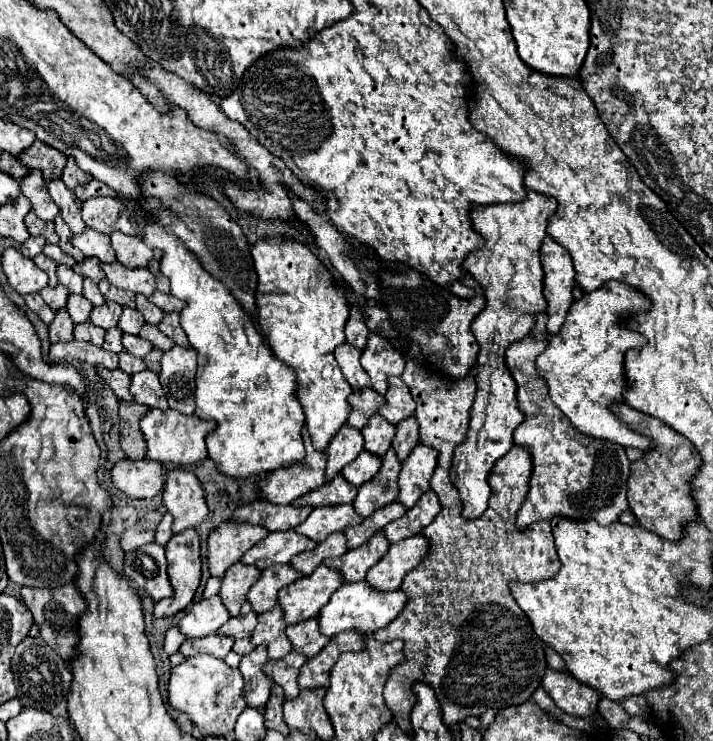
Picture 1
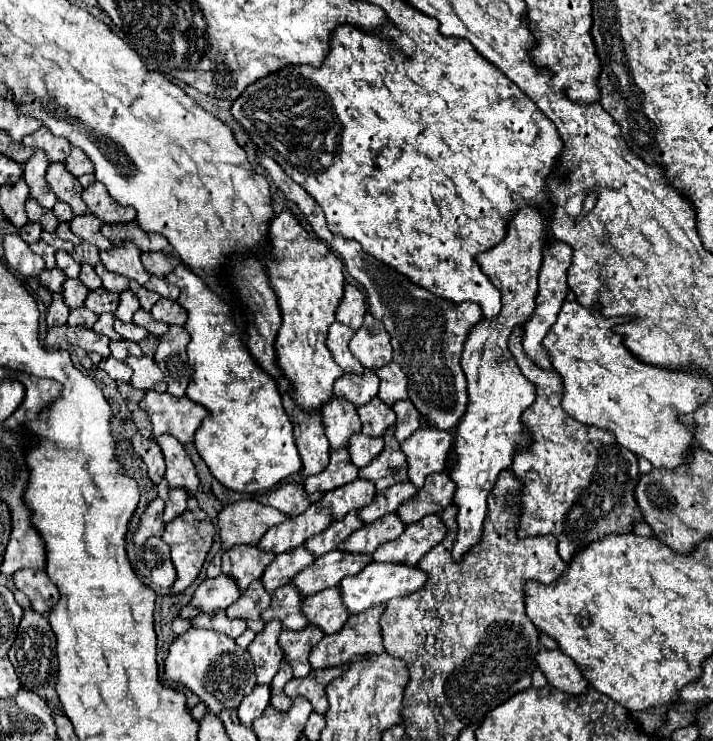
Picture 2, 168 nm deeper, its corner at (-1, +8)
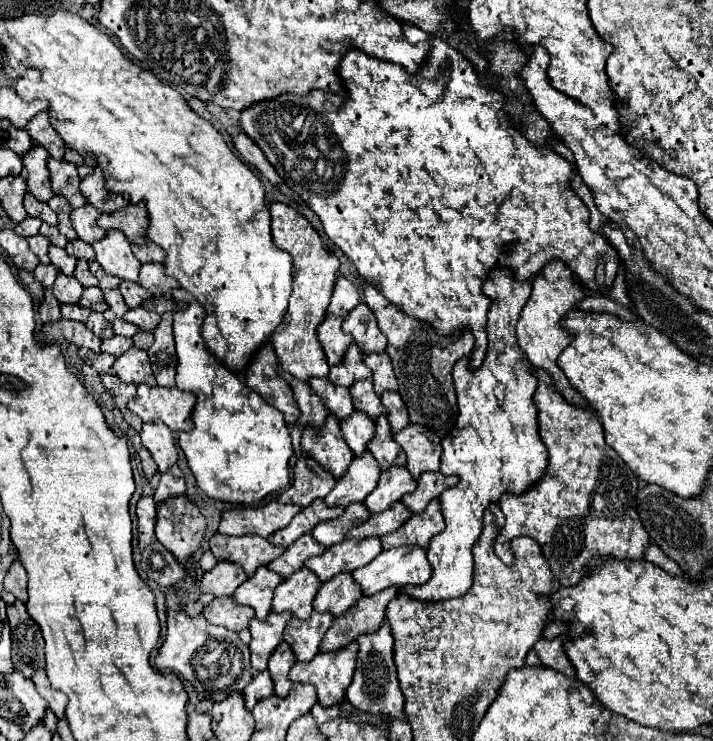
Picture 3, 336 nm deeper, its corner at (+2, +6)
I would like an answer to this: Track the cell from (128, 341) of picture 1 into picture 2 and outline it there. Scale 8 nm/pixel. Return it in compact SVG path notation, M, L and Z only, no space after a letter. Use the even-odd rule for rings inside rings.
M115 320L115 330L125 338L125 340L131 340L131 342L141 342L145 336L147 336L147 330L137 326L137 324L121 324L119 320Z

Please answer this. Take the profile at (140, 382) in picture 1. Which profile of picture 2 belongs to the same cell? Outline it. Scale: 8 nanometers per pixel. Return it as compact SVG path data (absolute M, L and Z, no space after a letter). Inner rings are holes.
M129 356L125 360L129 364L129 368L133 370L133 378L131 378L131 386L139 388L139 390L155 390L155 392L165 392L165 376L161 374L161 370L157 368L155 360L149 356Z

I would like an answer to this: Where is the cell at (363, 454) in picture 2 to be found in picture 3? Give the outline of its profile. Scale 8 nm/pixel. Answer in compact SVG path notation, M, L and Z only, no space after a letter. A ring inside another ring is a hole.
M354 410L352 416L348 416L346 420L342 420L340 428L342 428L344 440L348 442L348 446L356 456L360 456L366 450L366 444L376 434L374 422L364 412L358 412L358 410Z

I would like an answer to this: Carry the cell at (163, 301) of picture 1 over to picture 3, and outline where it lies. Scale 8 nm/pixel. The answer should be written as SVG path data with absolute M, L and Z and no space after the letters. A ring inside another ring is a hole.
M146 262L142 264L142 270L140 270L140 284L144 288L148 288L152 294L160 294L162 292L162 286L168 282L170 278L162 272L162 264L156 264L156 262Z

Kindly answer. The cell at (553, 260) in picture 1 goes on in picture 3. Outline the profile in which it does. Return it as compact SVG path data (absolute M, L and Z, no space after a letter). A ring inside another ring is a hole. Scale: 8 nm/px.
M552 260L550 264L544 266L544 270L534 278L532 282L532 296L528 298L522 314L520 314L520 320L518 320L518 326L516 326L516 334L518 334L518 344L522 346L522 350L526 352L526 356L530 358L530 362L536 366L536 368L542 368L546 370L556 388L560 390L560 394L568 400L568 404L574 404L578 408L590 408L588 400L578 394L572 384L568 382L568 378L564 376L564 372L558 368L556 360L558 356L562 354L562 350L572 342L572 334L566 332L562 328L562 320L566 316L566 312L570 310L576 310L578 302L586 296L584 288L574 280L574 274L568 272L568 268L560 262L560 260Z

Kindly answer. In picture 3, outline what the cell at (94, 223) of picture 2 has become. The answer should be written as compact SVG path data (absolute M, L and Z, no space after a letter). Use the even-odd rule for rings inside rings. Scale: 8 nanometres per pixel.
M86 204L86 206L82 206L82 208L72 210L70 220L72 220L72 226L74 226L74 230L78 232L78 238L80 238L80 240L92 244L92 242L102 240L102 238L106 236L106 230L98 228L98 224L96 224L98 216L100 216L100 212L98 212L98 208L94 208L92 204Z

